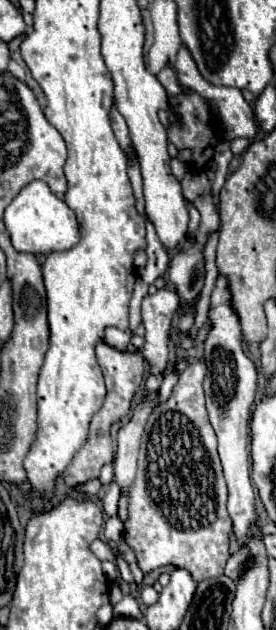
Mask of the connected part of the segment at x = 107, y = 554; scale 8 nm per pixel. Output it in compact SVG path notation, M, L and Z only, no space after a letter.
M100 539L93 541L91 550L93 550L93 554L95 554L99 560L111 560L111 562L115 562L115 554L113 554Z

